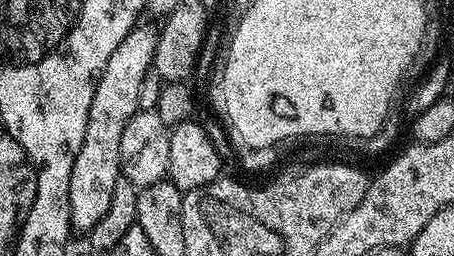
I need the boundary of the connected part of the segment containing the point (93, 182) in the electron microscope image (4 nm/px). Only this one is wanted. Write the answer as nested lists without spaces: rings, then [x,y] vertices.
[[[136,24],[135,28],[129,31],[129,35],[125,35],[125,39],[117,43],[117,51],[109,55],[109,63],[105,63],[95,88],[85,127],[85,139],[81,143],[81,151],[77,151],[77,159],[69,175],[69,215],[71,228],[76,234],[90,233],[101,220],[101,215],[109,211],[109,202],[113,200],[113,187],[117,187],[121,176],[121,135],[125,131],[125,123],[129,123],[129,119],[133,119],[133,115],[140,112],[137,94],[141,91],[141,79],[145,79],[145,75],[152,72],[159,38],[156,26],[143,24]]]

